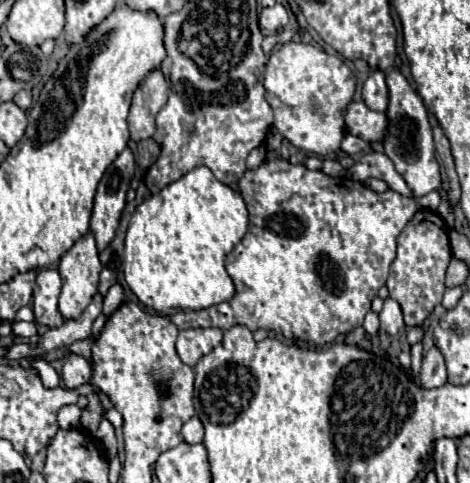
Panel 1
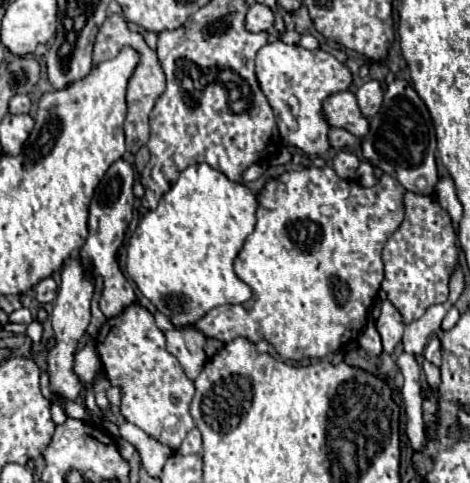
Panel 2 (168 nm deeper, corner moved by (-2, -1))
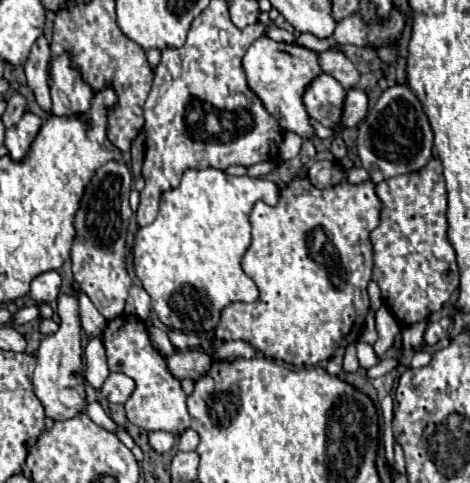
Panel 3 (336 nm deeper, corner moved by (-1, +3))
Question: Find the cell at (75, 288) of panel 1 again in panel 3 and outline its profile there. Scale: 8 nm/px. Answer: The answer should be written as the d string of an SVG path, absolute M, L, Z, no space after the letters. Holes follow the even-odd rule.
M69 291L61 293L57 299L57 313L59 313L59 331L53 335L47 335L37 351L37 367L33 375L33 389L39 401L45 407L45 415L55 421L65 421L69 417L75 417L85 409L85 377L83 377L83 347L81 347L81 317L79 317L79 293Z

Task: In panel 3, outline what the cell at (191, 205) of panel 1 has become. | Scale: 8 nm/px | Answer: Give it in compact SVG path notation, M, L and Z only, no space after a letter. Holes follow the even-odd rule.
M187 169L181 177L181 183L175 189L169 189L161 195L159 213L153 223L141 227L135 235L133 245L133 267L135 275L143 283L143 289L151 297L151 307L157 317L169 329L193 331L193 333L211 333L217 325L219 311L233 303L245 301L253 303L259 297L257 285L241 269L241 257L251 243L251 223L249 213L257 201L275 205L279 197L277 185L265 179L255 177L231 177L221 169Z

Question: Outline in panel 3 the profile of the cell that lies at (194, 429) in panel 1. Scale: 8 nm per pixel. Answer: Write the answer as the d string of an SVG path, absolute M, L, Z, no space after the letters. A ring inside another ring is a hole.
M187 429L181 437L179 437L179 451L195 451L199 445L199 437L193 429Z

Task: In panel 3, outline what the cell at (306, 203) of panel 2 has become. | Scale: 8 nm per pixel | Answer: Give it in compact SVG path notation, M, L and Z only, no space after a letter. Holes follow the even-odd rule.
M297 177L279 191L277 205L257 203L251 211L253 241L241 259L241 267L259 287L259 299L253 303L229 303L221 311L215 337L221 341L247 341L263 355L295 367L313 367L327 361L337 347L355 343L369 311L367 285L373 273L369 233L377 227L379 215L381 201L377 201L373 181L359 185L343 181L329 189L317 189L309 177Z

